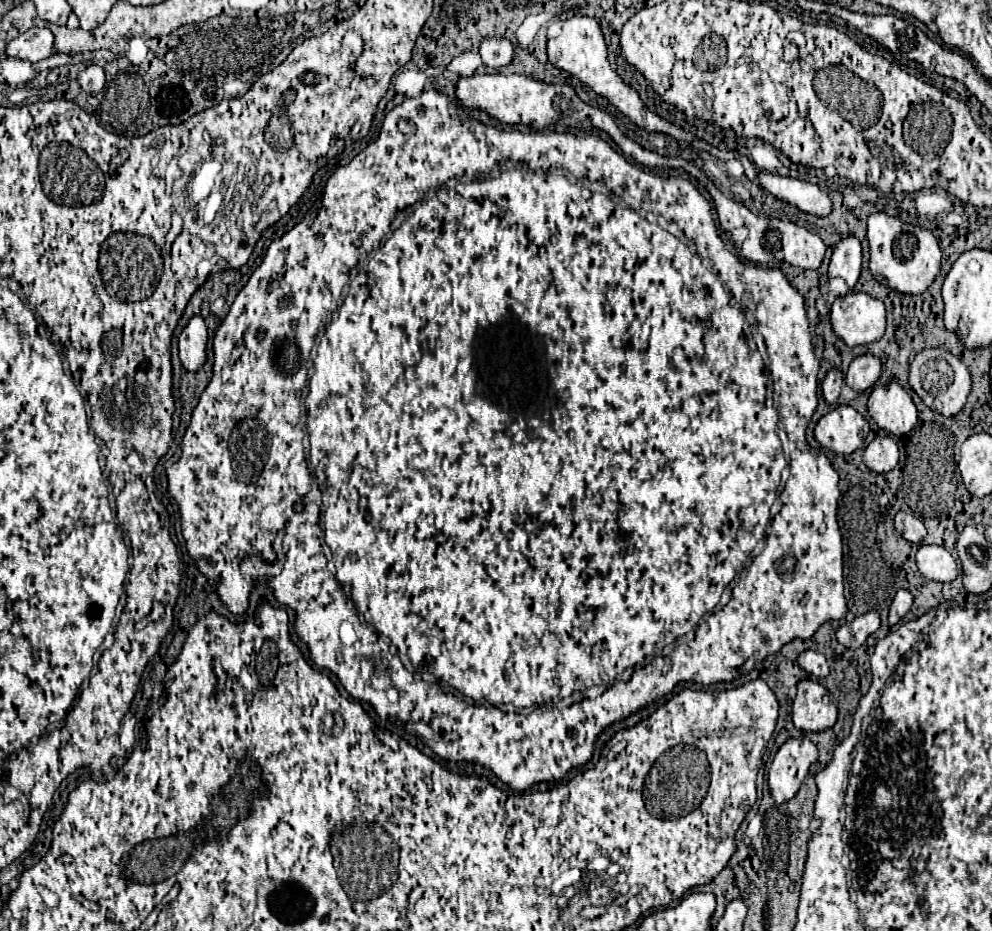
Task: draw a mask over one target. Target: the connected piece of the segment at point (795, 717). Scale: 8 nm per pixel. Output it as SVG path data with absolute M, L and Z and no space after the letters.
M802 679L792 701L792 723L800 731L830 729L836 723L836 701L832 693L812 679Z

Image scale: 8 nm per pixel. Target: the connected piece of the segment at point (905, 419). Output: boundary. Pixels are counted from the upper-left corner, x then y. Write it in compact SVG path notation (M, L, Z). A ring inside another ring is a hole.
M878 385L868 397L868 415L876 425L892 435L904 435L914 429L918 411L912 397L898 385Z

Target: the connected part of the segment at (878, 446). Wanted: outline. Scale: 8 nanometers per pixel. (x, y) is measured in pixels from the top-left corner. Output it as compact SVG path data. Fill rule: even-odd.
M876 437L864 449L864 463L876 473L888 473L898 463L898 445L890 437Z

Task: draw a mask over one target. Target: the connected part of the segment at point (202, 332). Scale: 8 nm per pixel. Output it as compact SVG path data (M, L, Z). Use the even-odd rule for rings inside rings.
M194 315L178 337L178 357L186 371L202 369L206 361L208 329L200 315Z

